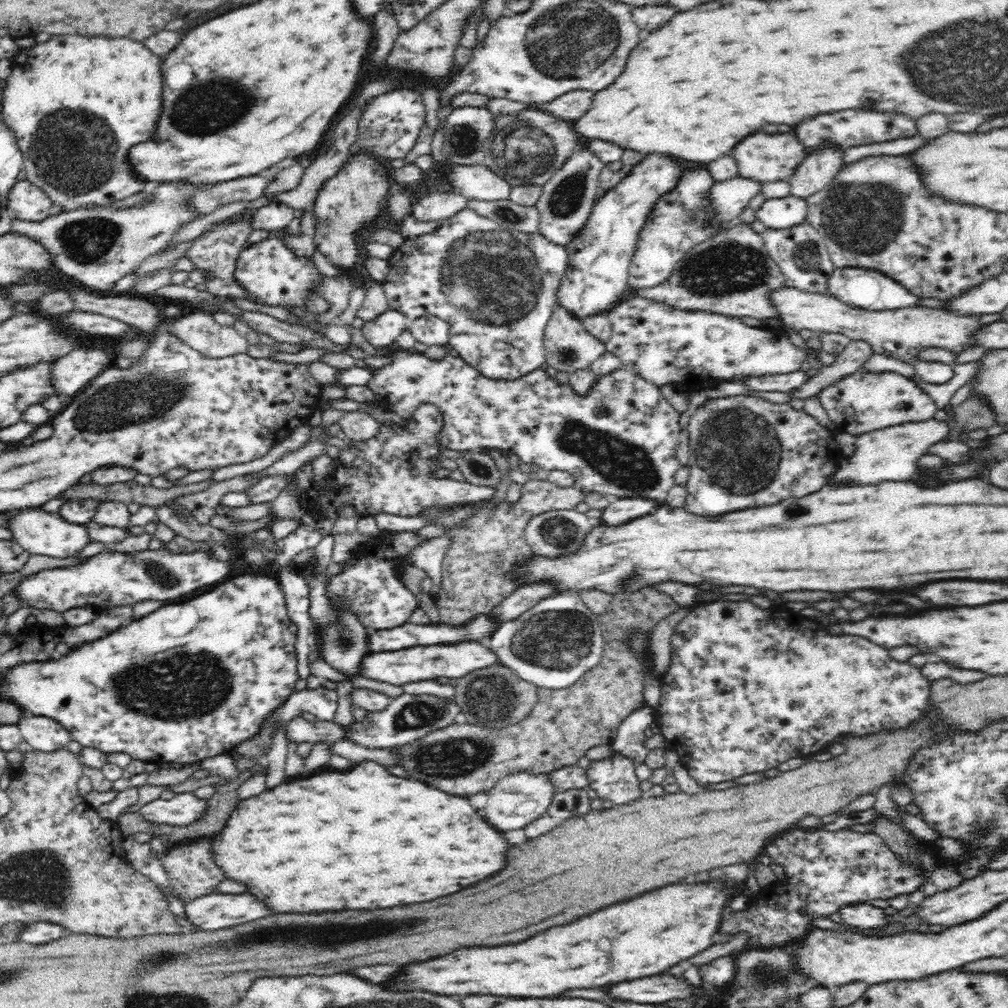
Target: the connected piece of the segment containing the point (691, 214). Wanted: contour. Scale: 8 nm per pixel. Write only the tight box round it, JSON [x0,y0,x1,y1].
[629,168,719,290]

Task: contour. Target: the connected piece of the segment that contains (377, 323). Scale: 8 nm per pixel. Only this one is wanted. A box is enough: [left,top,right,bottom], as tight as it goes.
[361,307,409,346]

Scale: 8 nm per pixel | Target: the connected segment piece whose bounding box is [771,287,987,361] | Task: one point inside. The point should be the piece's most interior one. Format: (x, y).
(900, 333)

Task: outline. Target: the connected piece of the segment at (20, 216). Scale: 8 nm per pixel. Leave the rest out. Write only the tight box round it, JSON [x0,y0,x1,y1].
[8,179,56,222]

